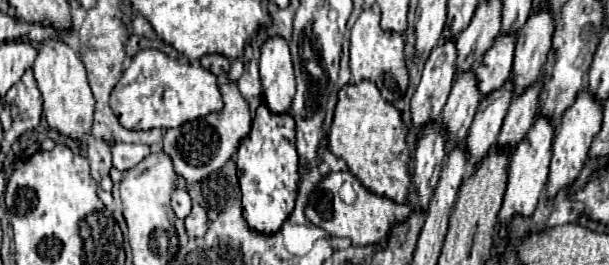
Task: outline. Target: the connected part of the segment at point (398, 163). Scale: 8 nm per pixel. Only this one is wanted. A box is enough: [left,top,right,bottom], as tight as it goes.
[328,81,412,203]

